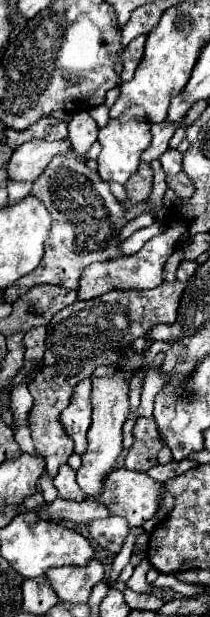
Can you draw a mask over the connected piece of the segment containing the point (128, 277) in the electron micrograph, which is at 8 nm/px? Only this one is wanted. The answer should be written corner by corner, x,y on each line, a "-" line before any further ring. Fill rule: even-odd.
172,221
167,226
166,232
159,234
159,237
149,239
141,251
127,255
127,257
119,257
115,261
103,261
103,263
95,263
91,267
87,267
83,271
83,277
79,281
79,293
77,299
93,299
99,297
111,289
155,289
157,285
163,283
163,269
165,263
169,259
169,255
173,253
177,247
177,236
179,239
178,228
183,226
179,221
-
171,232
176,235
172,235

